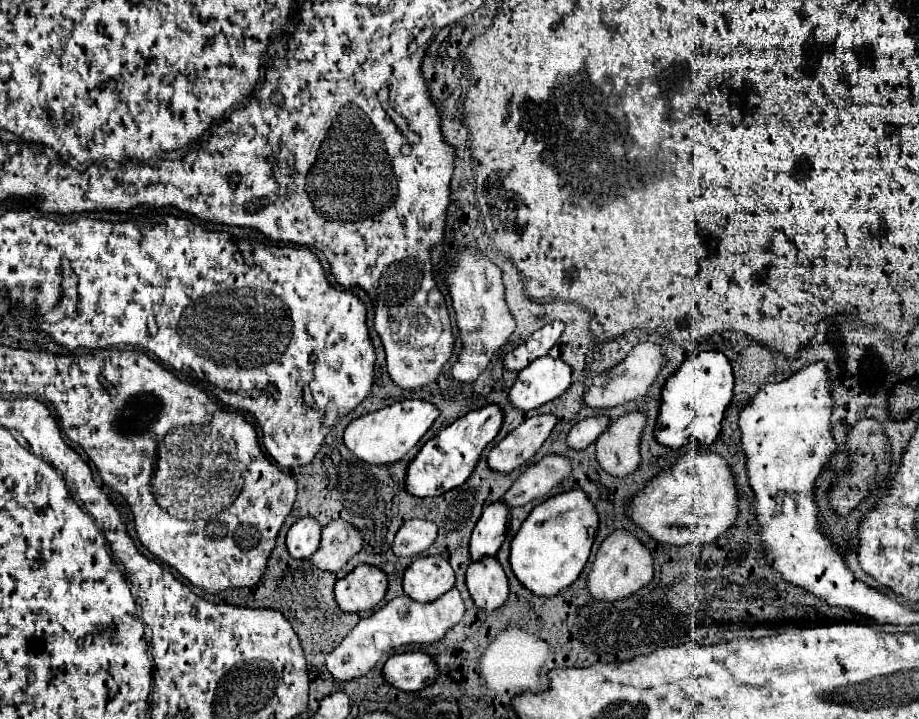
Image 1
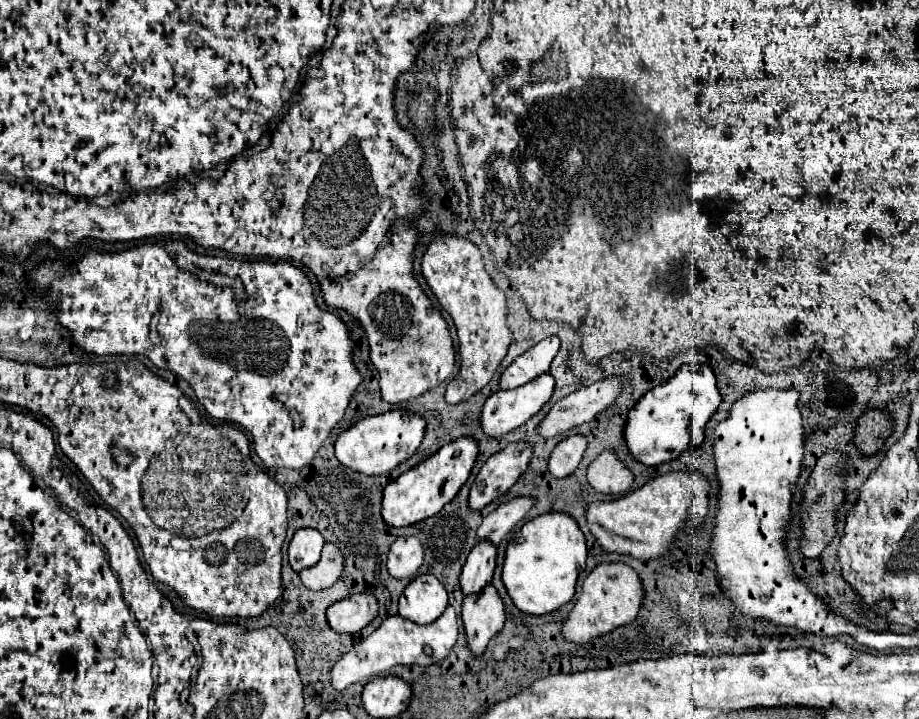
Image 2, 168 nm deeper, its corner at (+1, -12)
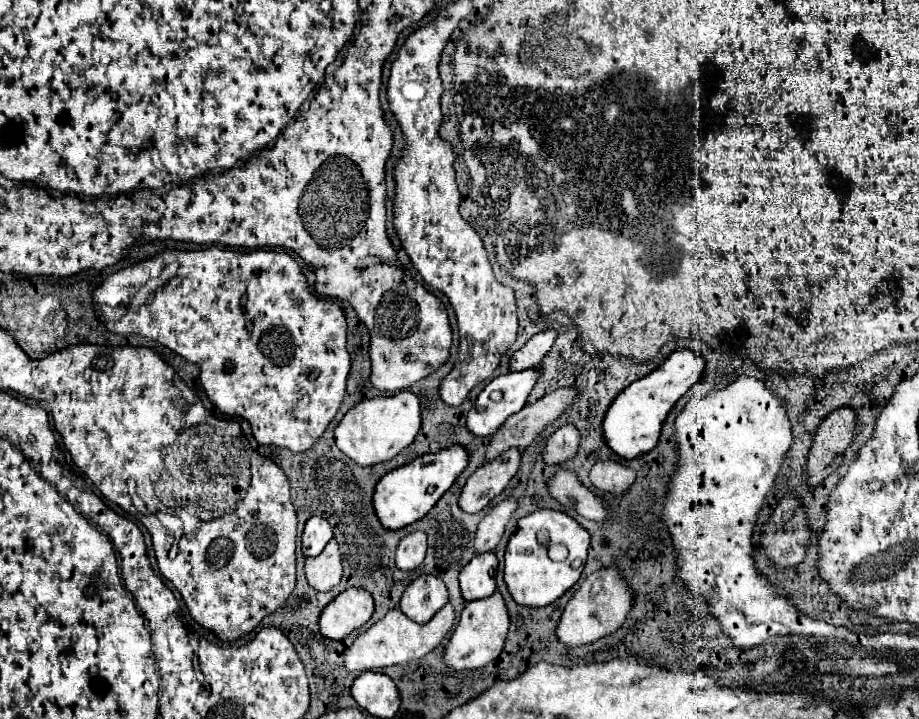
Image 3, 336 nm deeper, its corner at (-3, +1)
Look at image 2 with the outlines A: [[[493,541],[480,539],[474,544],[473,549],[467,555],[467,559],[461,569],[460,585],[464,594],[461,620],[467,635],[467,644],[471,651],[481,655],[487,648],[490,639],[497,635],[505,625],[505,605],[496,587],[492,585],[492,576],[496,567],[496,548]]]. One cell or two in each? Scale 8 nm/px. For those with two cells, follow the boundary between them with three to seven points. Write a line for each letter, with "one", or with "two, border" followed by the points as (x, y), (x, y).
A: two, border (491, 582), (486, 584), (480, 592), (472, 592), (465, 596)

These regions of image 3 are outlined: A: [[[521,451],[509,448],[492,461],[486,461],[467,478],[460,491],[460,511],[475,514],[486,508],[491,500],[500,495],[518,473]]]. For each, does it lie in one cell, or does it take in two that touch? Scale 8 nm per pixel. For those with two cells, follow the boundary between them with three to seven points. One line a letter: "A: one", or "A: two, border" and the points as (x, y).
A: one

